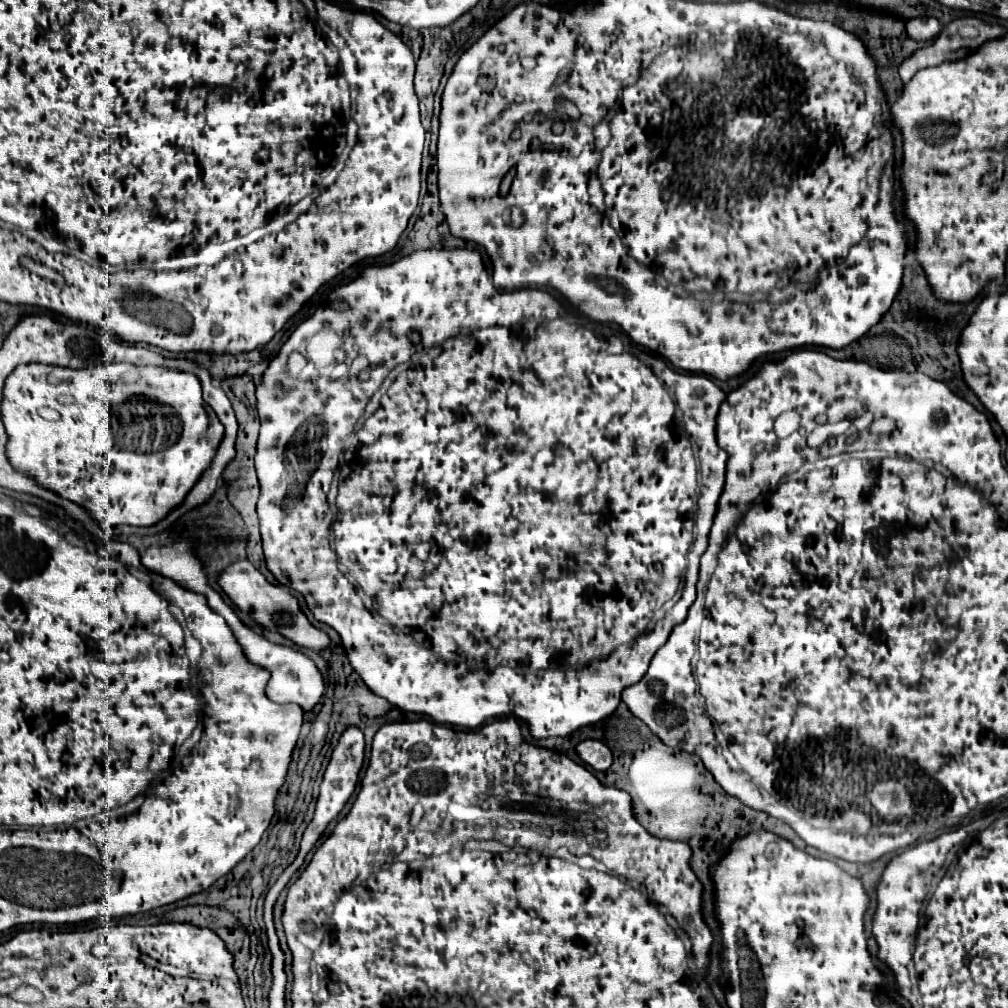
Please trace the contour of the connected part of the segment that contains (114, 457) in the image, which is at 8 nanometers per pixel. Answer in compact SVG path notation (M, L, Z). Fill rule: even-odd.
M128 363L98 365L96 369L80 369L80 371L60 369L52 365L20 365L20 369L14 369L12 377L8 377L4 385L2 417L8 429L8 437L10 437L8 459L12 459L12 465L16 465L22 473L32 473L32 477L36 477L40 485L86 507L102 523L106 531L112 531L114 525L124 525L124 523L154 525L156 521L160 521L168 511L172 511L186 497L188 489L192 489L192 485L198 481L202 471L210 465L216 453L216 445L220 445L220 437L224 435L224 427L216 419L216 415L212 411L210 413L206 411L206 405L202 401L200 381L192 373L178 373L178 371L160 369L160 367L134 367Z

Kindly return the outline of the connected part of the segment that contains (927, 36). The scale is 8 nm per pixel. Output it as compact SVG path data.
M916 17L906 21L906 31L916 41L932 41L940 35L942 25L934 17Z

